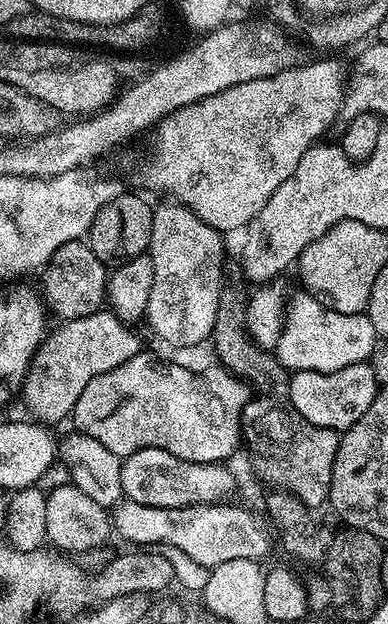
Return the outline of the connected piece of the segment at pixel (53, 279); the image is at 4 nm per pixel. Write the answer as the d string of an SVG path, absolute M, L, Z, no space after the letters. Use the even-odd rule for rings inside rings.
M84 240L63 243L63 247L53 252L49 262L40 270L40 277L39 293L45 308L62 322L91 316L102 308L105 301L107 265L93 254L91 247Z

